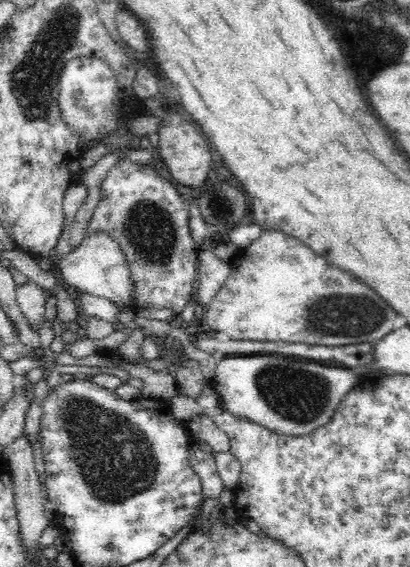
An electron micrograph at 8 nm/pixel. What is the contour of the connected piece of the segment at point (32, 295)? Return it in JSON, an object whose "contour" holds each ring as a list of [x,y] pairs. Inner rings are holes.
{"contour":[[[28,281],[16,287],[16,303],[26,316],[28,325],[32,331],[38,331],[42,319],[45,318],[45,298],[42,287],[32,281]]]}

